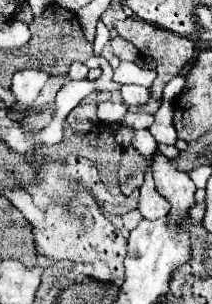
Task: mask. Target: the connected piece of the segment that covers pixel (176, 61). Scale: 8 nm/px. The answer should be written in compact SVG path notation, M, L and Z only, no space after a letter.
M127 18L127 20L123 20L123 22L115 22L115 28L117 28L119 36L123 36L123 38L129 40L129 42L133 42L143 56L151 56L151 58L157 60L157 80L155 80L155 84L153 84L153 88L151 88L151 92L153 92L155 98L163 98L163 88L165 88L165 84L167 84L171 78L179 76L181 70L195 58L195 44L193 44L193 40L187 38L187 36L181 36L181 34L175 34L175 32L163 30L163 28L159 28L159 26L153 26L153 24L149 24L149 22L133 20L133 18Z

